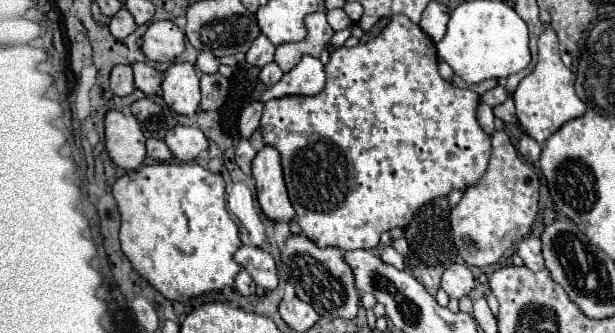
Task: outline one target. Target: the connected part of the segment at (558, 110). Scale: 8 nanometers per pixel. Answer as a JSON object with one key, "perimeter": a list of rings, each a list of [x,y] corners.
{"perimeter":[[[547,27],[539,35],[539,61],[533,73],[529,73],[521,83],[517,85],[513,99],[517,107],[517,119],[523,125],[523,129],[539,143],[545,143],[563,123],[583,115],[585,103],[577,97],[575,92],[575,74],[571,68],[563,65],[557,49],[557,33]]]}

